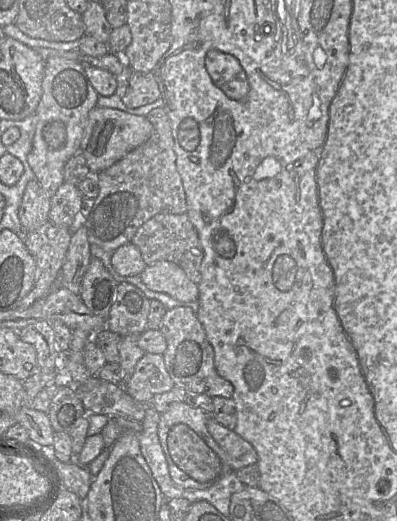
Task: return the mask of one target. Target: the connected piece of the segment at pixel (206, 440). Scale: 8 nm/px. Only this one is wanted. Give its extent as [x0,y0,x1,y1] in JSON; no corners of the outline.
[158,402,232,489]

